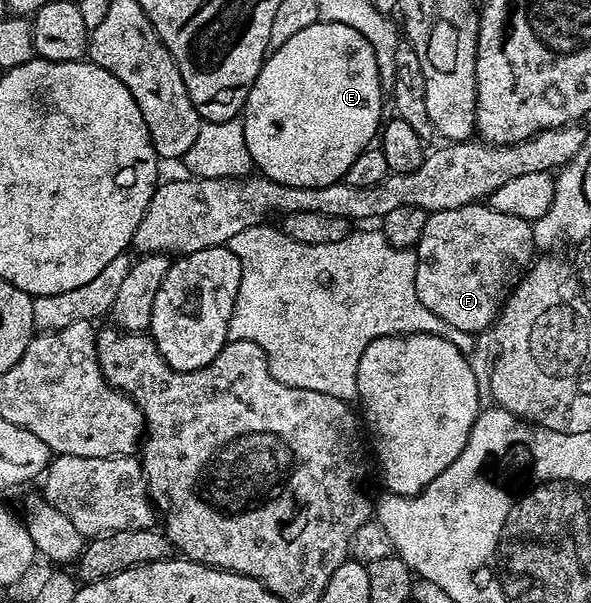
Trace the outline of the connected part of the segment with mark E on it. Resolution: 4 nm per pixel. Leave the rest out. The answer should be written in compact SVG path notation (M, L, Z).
M326 22L305 26L301 34L293 34L285 46L274 49L264 59L249 90L241 119L251 163L263 171L260 173L266 179L285 186L316 188L338 184L346 177L349 166L353 166L357 154L372 147L371 139L380 135L383 100L385 104L385 89L379 80L373 46L357 30Z

